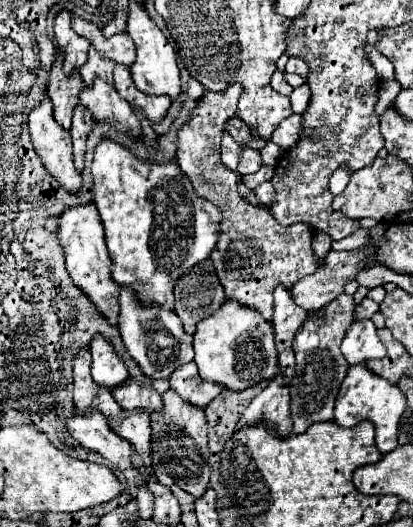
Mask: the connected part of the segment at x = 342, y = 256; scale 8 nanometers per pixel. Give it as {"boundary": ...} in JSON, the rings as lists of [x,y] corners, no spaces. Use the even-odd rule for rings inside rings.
{"boundary":[[[358,247],[354,251],[330,251],[326,257],[326,265],[322,269],[318,269],[314,275],[304,277],[298,285],[294,285],[292,299],[306,311],[318,311],[324,305],[328,305],[330,301],[334,301],[338,295],[344,293],[344,287],[348,281],[356,279],[356,275],[362,269],[368,269],[372,265],[378,263],[378,247]]]}

